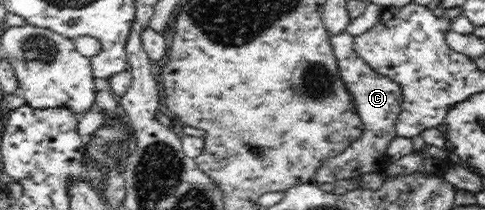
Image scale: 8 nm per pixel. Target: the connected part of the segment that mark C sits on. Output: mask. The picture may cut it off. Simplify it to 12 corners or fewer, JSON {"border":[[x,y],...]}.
{"border":[[341,32],[330,42],[363,133],[317,169],[335,183],[383,174],[402,87]]}

